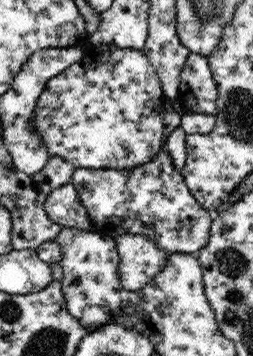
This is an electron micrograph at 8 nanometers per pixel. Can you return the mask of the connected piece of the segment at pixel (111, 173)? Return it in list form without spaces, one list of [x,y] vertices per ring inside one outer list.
[[[167,97],[161,113],[163,113],[163,146],[151,162],[141,164],[133,170],[115,170],[113,168],[78,168],[72,174],[72,183],[77,194],[83,203],[91,219],[92,230],[100,235],[107,235],[115,238],[122,234],[145,235],[149,237],[157,247],[163,248],[170,253],[187,253],[197,255],[199,250],[208,245],[212,215],[205,207],[198,204],[197,199],[191,194],[188,186],[183,180],[181,170],[177,170],[171,162],[170,156],[164,152],[164,140],[168,134],[173,132],[181,124],[181,114],[173,109],[173,102]]]

